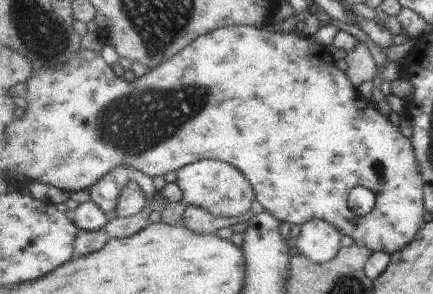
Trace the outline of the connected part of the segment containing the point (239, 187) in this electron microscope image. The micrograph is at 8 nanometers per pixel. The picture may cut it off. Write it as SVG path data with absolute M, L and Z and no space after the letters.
M201 159L184 166L176 172L175 183L182 191L181 202L194 207L207 209L213 216L231 218L243 216L249 210L257 208L257 198L254 186L247 180L243 171L231 163L215 159Z

